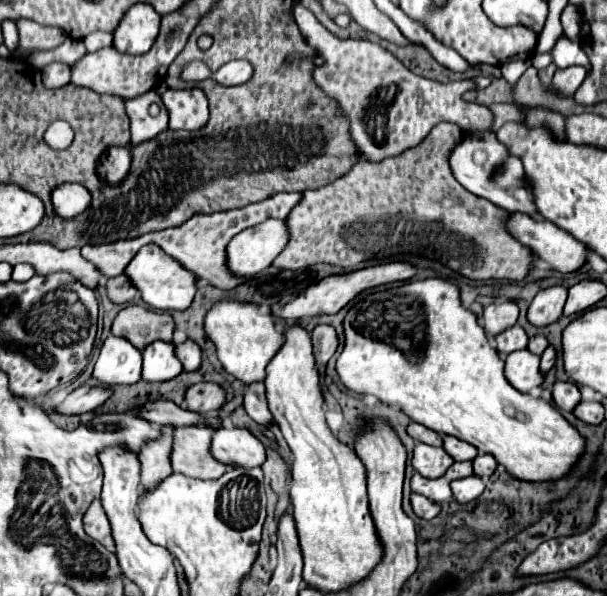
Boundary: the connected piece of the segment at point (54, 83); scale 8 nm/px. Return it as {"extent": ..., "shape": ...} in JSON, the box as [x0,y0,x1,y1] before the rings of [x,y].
{"extent":[42,61,70,89],"shape":[[[52,61],[42,69],[42,79],[44,79],[44,85],[50,89],[64,87],[66,83],[70,83],[70,67],[66,63]]]}

